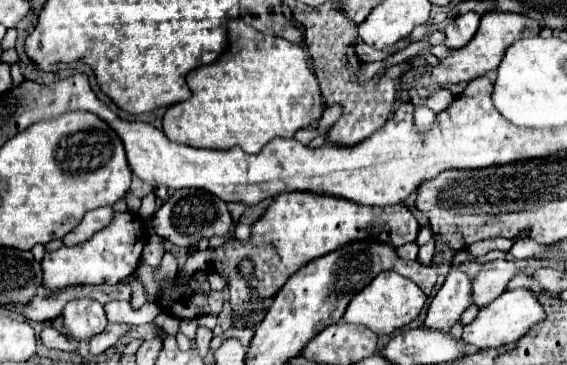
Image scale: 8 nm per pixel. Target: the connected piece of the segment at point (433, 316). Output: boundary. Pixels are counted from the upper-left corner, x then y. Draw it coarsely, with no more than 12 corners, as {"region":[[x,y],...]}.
{"region":[[454,267],[424,329],[448,333],[472,305],[470,277]]}

